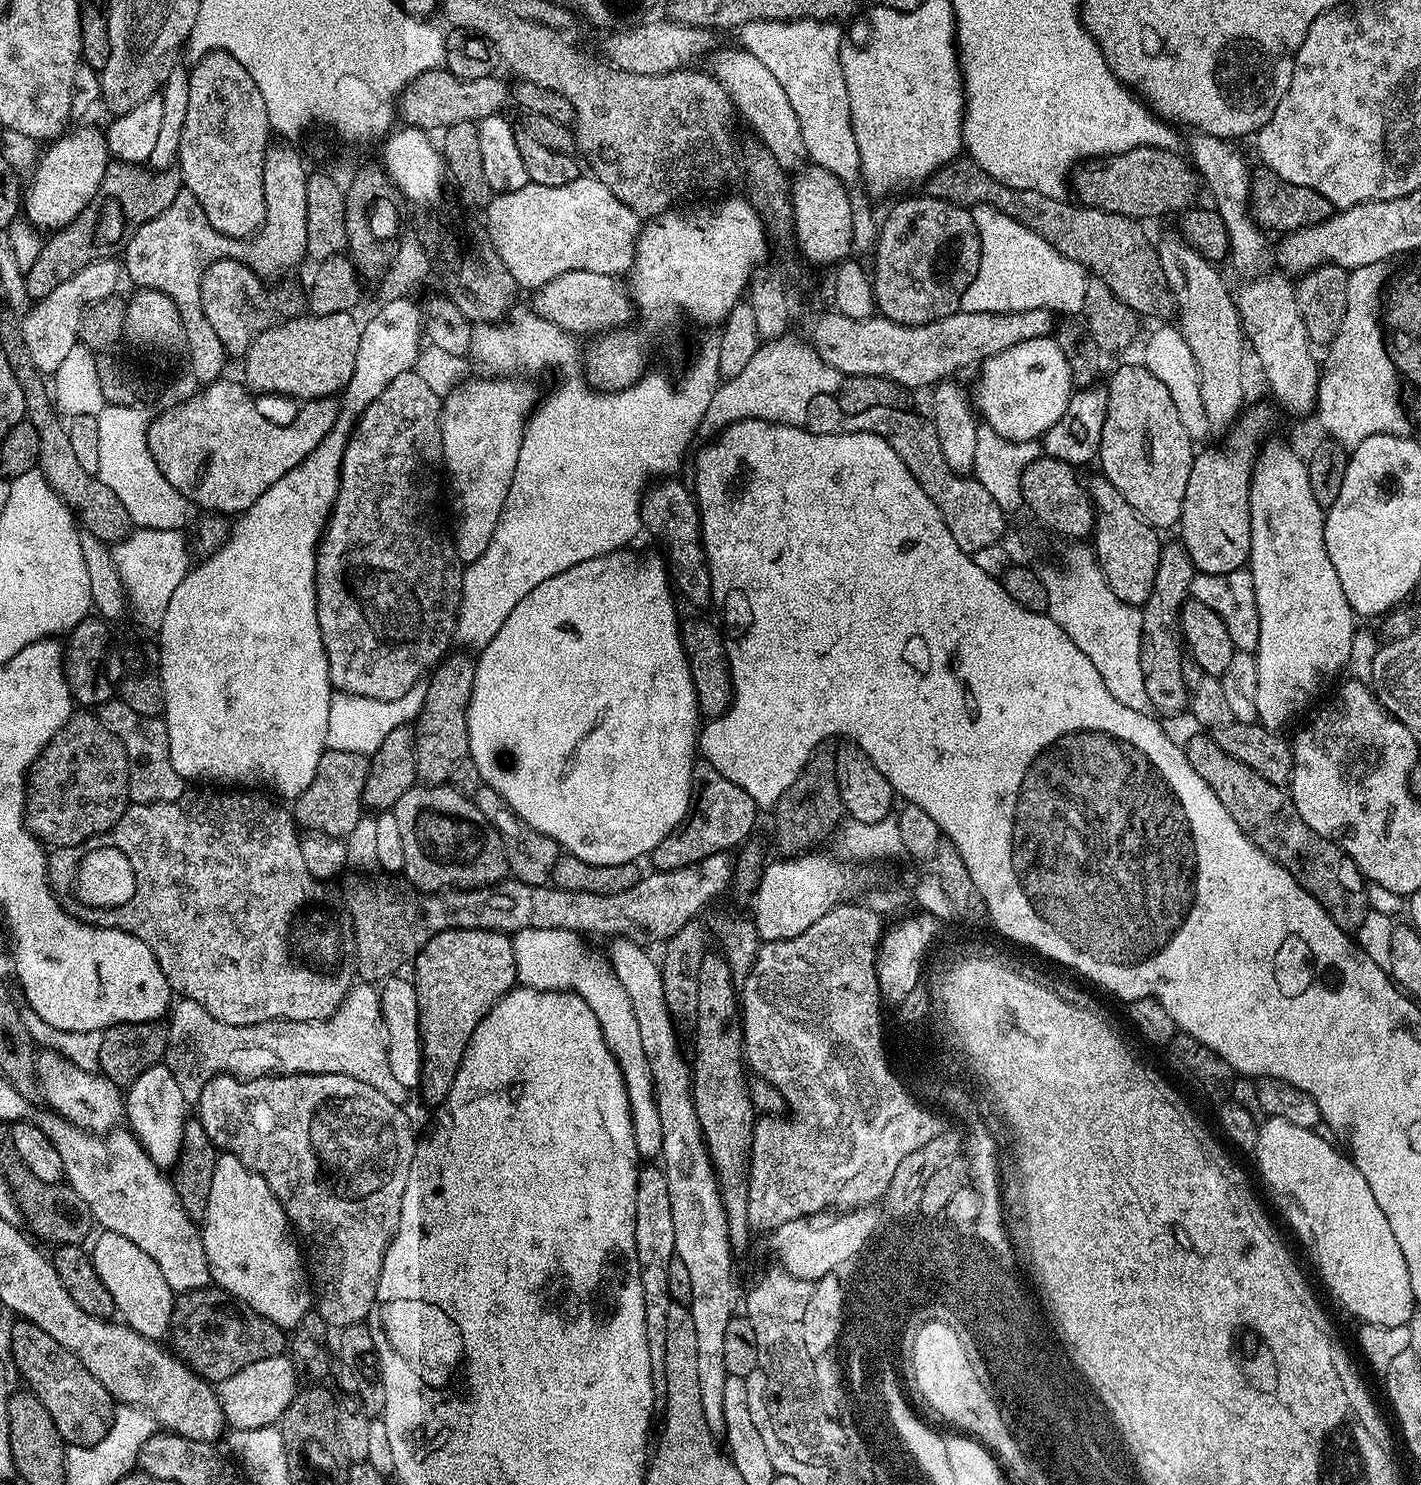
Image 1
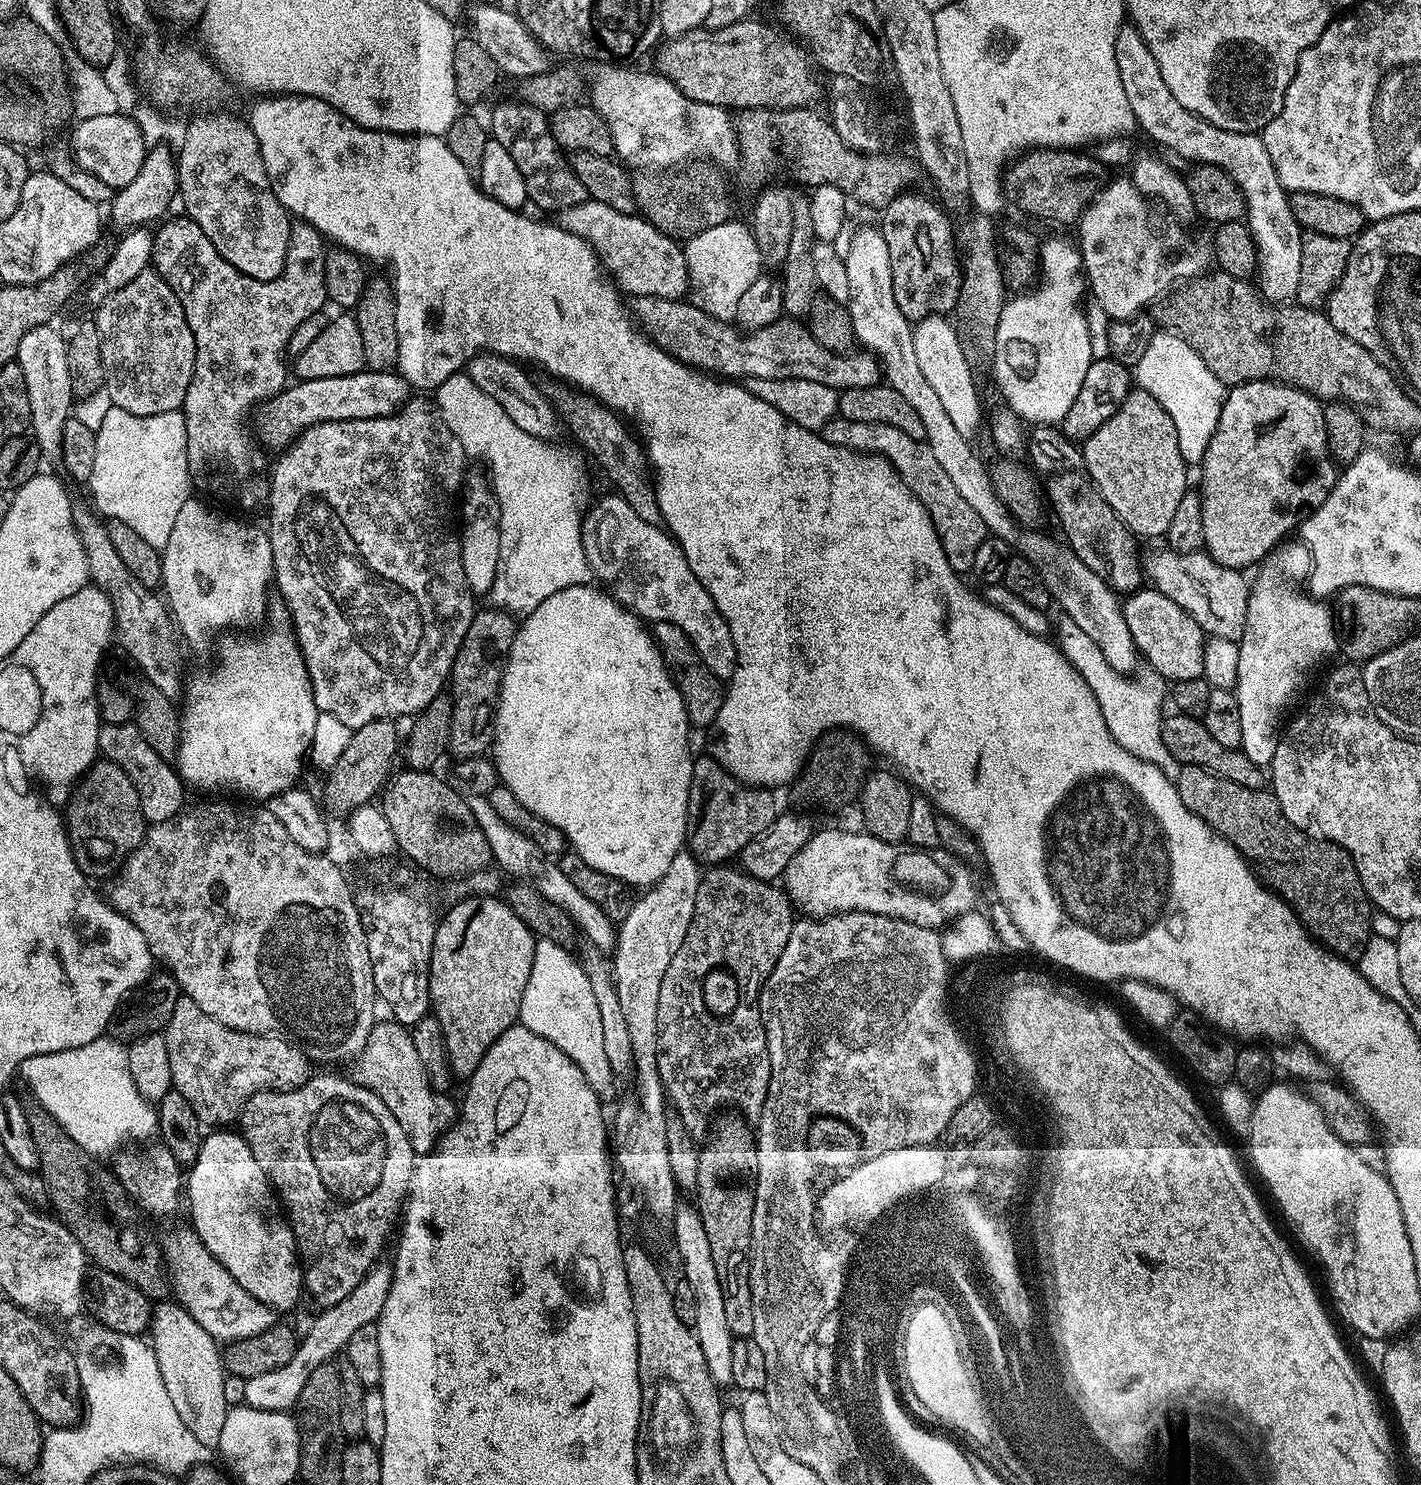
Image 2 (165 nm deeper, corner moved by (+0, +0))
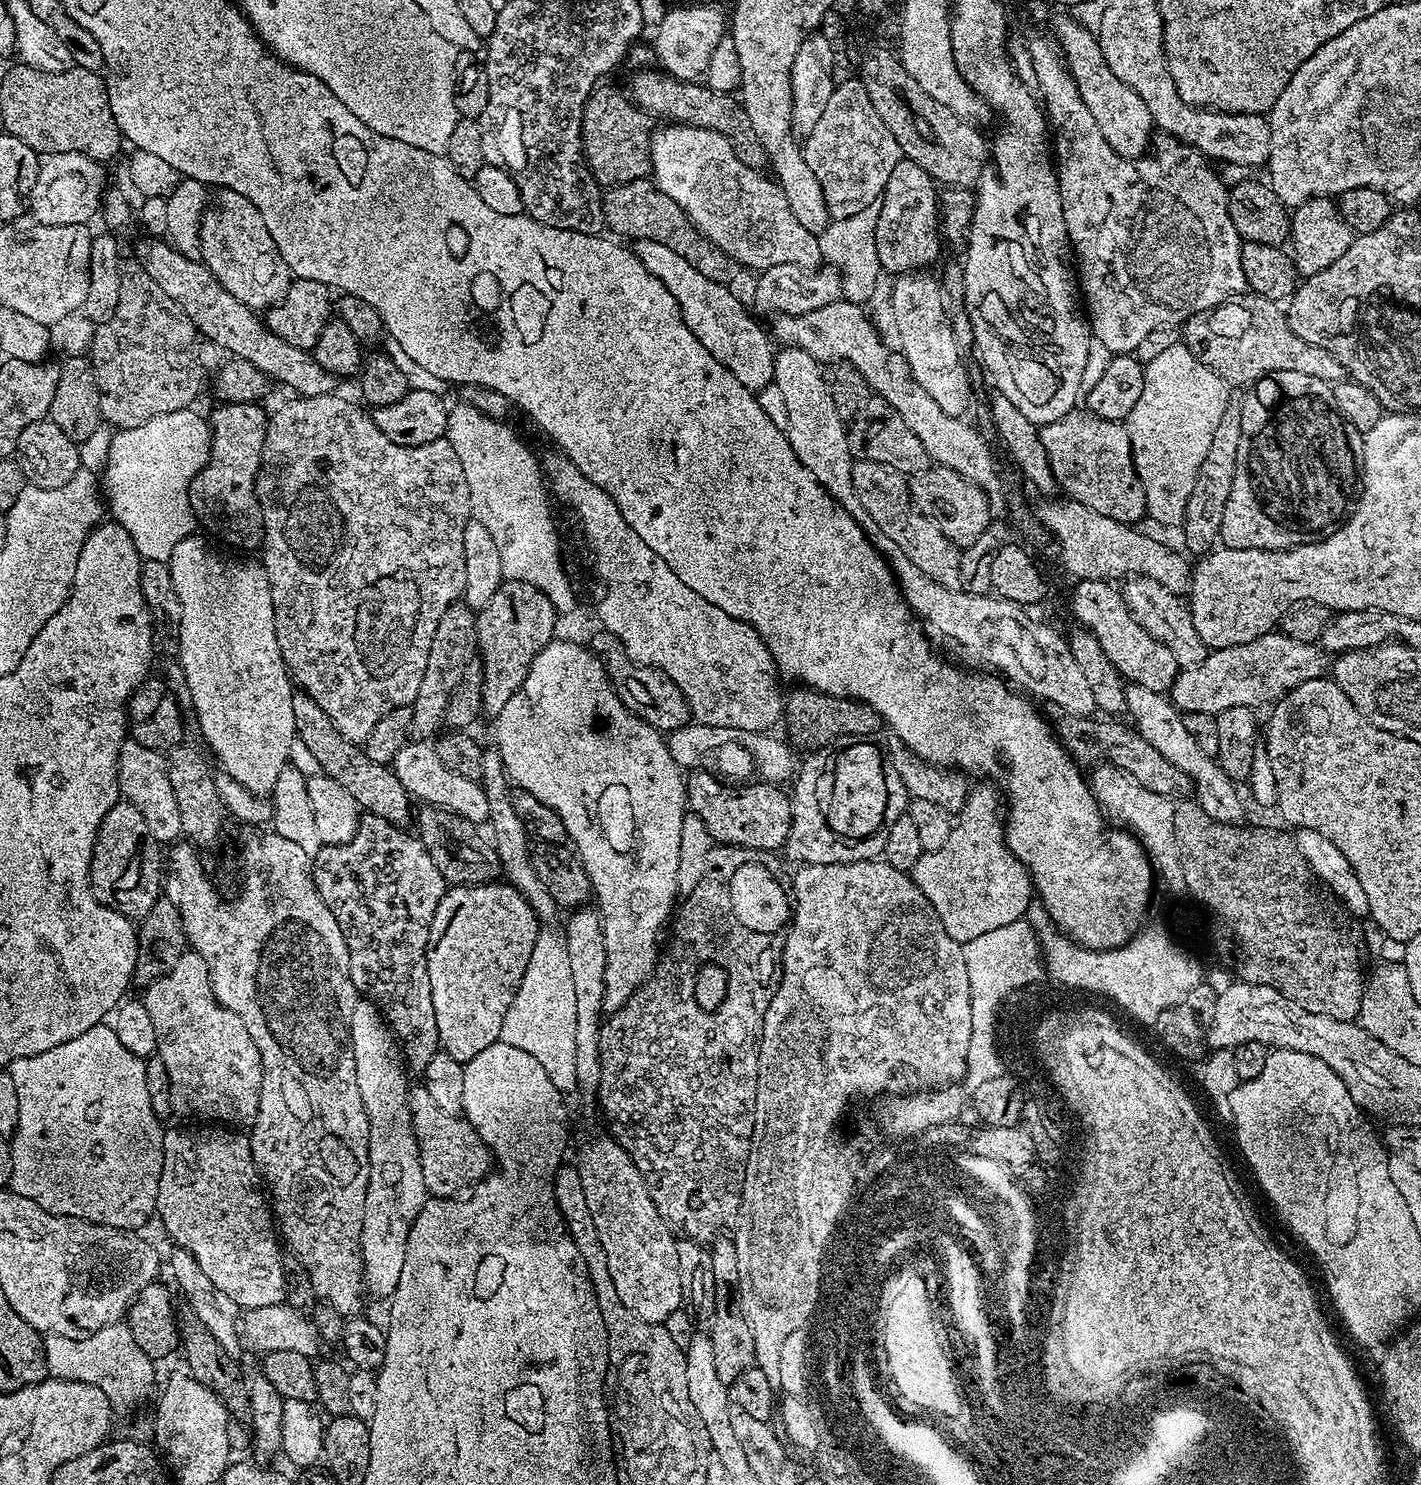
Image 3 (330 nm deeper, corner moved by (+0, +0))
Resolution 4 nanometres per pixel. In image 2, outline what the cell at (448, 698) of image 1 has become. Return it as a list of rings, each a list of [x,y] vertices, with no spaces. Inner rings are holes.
[[[491,606],[485,609],[485,612],[484,609],[477,611],[472,617],[470,630],[466,630],[466,638],[462,638],[462,646],[454,658],[450,673],[452,721],[447,751],[453,752],[456,760],[485,755],[493,747],[494,705],[500,690],[500,673],[504,671],[508,647],[516,637],[518,627],[509,613]]]

